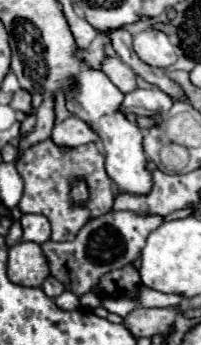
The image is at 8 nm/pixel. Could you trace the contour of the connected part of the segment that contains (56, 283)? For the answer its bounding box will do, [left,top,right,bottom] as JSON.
[42,276,66,298]

